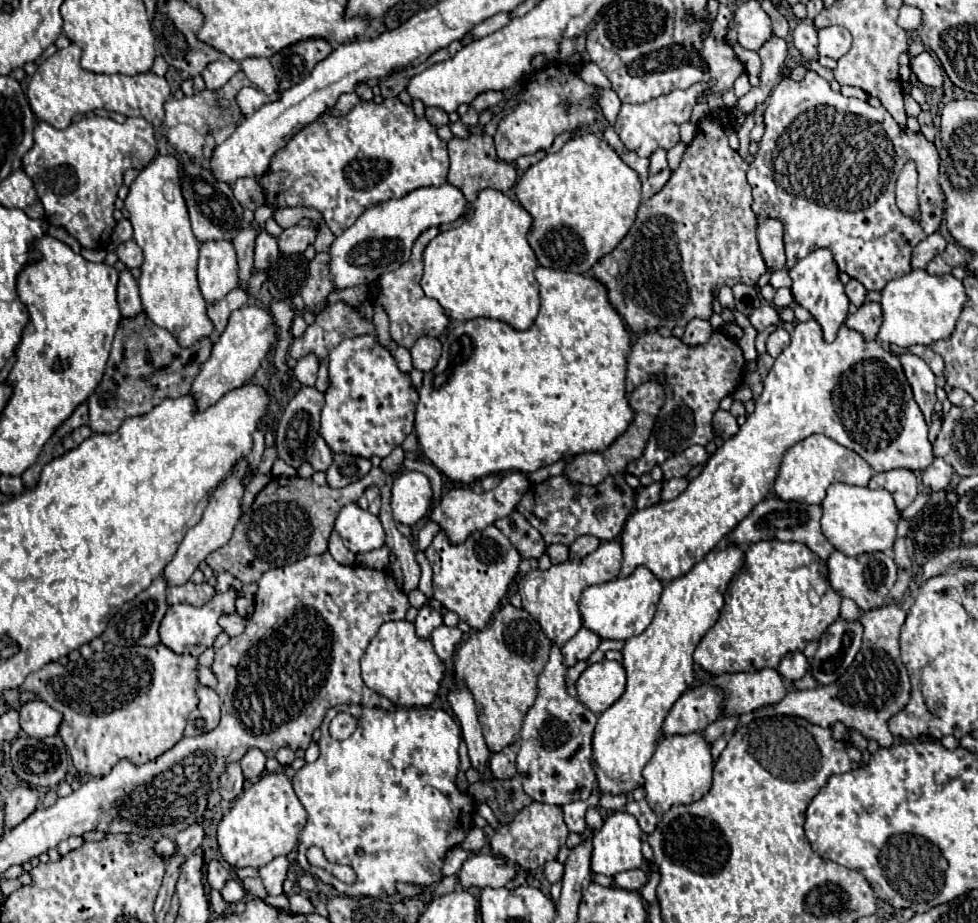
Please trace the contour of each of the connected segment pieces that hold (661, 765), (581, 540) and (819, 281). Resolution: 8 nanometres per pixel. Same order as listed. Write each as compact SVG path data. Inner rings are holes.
M688 733L688 735L666 735L660 743L652 759L646 763L644 789L646 801L652 809L670 809L676 803L694 803L702 795L708 793L712 785L712 767L714 759L710 753L710 743L704 733Z
M582 535L578 537L572 545L570 545L570 561L576 561L576 559L582 559L590 553L594 553L600 545L600 539L598 537L592 537L592 535Z
M818 249L814 253L810 253L808 257L796 261L796 265L792 269L788 269L788 275L792 279L792 297L798 305L802 305L804 309L808 309L814 319L822 325L824 329L824 339L830 343L836 339L836 333L840 329L840 325L846 321L848 317L848 297L844 293L844 283L838 277L838 265L830 253L830 249ZM814 295L818 295L818 299L814 301Z

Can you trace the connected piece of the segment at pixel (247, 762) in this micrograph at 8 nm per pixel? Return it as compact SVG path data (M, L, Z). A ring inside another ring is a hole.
M250 749L242 759L240 759L240 767L244 773L244 779L248 781L256 781L262 773L264 773L264 763L266 757L260 749Z

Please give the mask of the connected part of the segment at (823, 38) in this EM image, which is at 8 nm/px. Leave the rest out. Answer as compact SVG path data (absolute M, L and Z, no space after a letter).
M828 25L818 29L818 53L832 59L840 59L850 49L850 33L840 25Z

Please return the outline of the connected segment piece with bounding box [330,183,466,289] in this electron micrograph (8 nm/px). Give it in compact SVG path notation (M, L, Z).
M450 183L440 187L420 187L404 195L402 199L390 199L378 207L366 209L356 223L346 229L330 247L330 271L334 275L334 285L338 289L370 285L378 275L396 271L402 263L408 261L412 243L416 237L436 225L454 223L464 215L466 197L462 191Z

